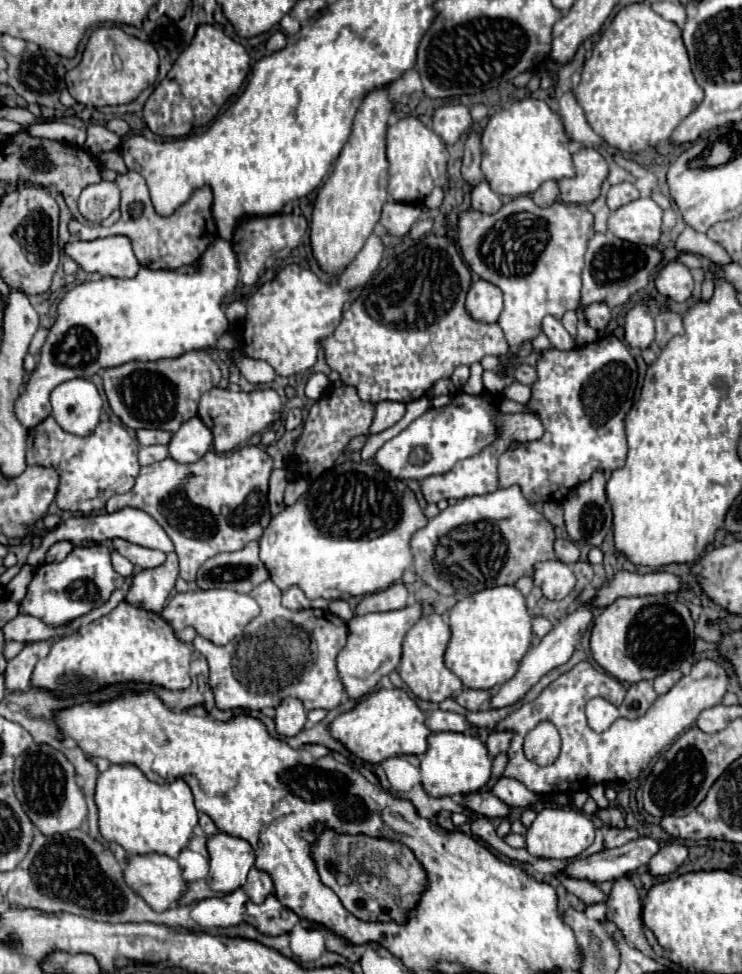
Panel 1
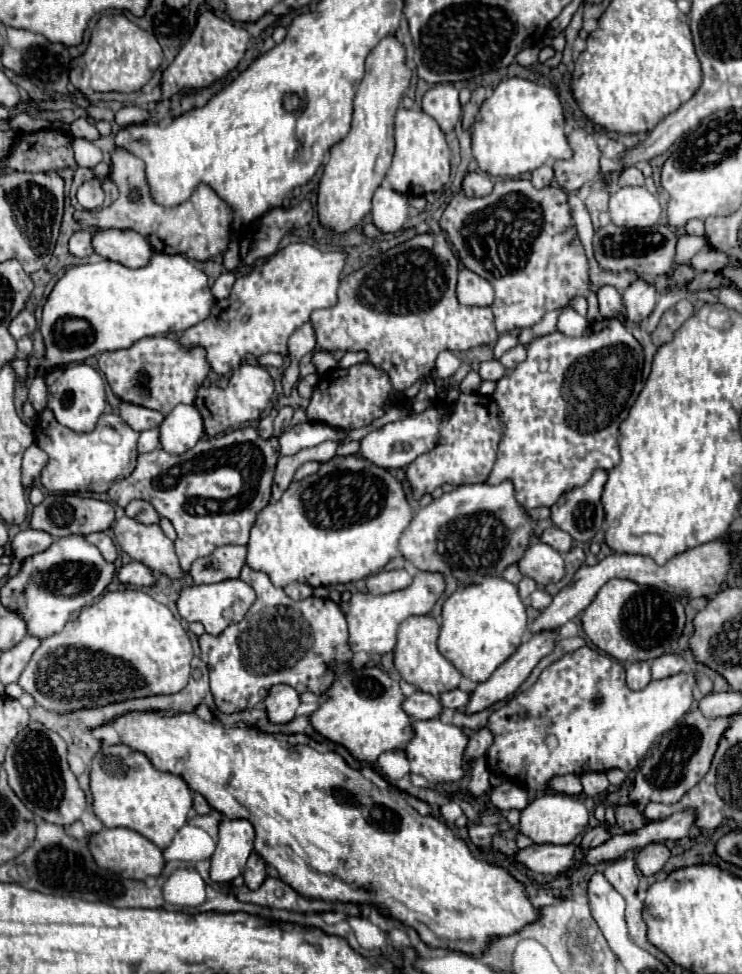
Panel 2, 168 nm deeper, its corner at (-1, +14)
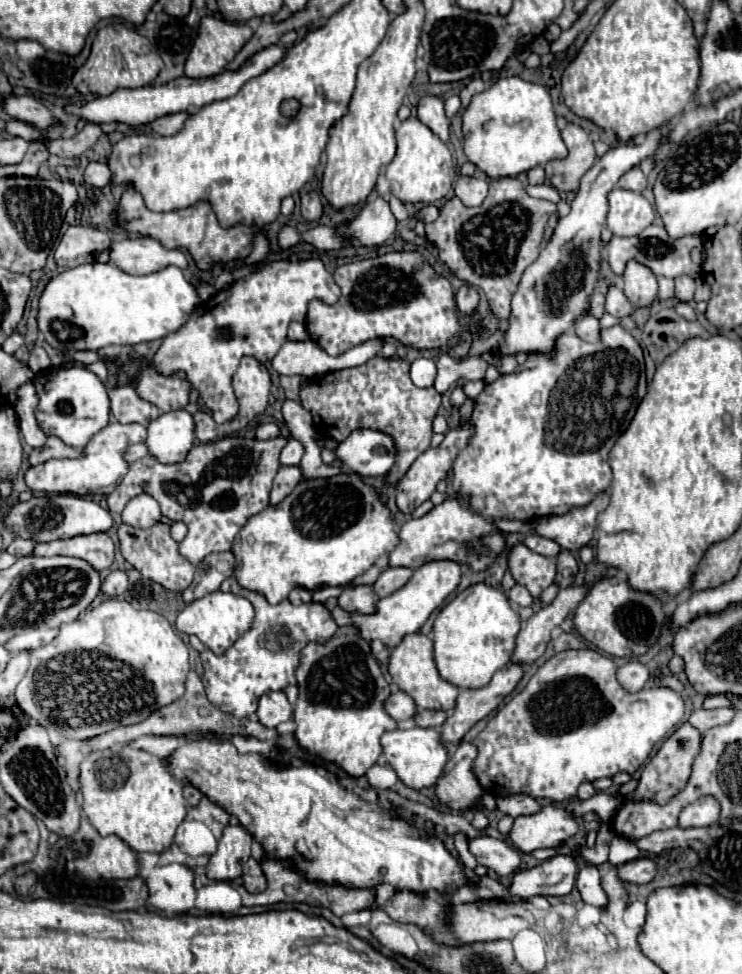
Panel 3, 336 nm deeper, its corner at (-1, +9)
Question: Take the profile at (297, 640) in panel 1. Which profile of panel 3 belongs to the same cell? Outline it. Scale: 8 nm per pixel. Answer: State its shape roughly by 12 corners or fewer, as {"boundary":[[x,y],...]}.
{"boundary":[[234,577],[256,611],[224,655],[202,651],[206,697],[250,717],[294,685],[298,651],[338,625],[322,603],[270,605]]}

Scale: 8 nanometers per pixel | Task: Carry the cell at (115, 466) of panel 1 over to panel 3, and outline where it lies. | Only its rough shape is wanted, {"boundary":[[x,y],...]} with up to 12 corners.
{"boundary":[[110,423],[82,459],[50,459],[24,473],[32,491],[111,493],[124,451],[146,439],[138,423]]}

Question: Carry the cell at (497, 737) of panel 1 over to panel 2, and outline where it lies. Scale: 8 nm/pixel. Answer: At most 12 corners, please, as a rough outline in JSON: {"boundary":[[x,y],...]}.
{"boundary":[[480,728],[468,742],[470,764],[494,742],[490,728]]}

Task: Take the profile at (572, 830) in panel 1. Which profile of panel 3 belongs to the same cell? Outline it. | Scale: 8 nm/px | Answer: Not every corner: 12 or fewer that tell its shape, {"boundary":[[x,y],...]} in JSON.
{"boundary":[[562,805],[514,819],[520,853],[562,845],[576,831]]}

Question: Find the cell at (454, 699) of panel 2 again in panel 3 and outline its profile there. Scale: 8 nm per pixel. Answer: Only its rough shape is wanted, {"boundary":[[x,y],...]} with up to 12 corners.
{"boundary":[[418,709],[418,727],[440,727],[446,721],[444,711]]}

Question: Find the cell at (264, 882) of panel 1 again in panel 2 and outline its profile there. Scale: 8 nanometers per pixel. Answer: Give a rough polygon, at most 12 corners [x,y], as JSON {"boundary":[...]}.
{"boundary":[[252,852],[244,872],[246,886],[258,890],[266,880],[264,860]]}

